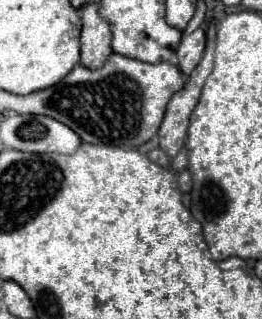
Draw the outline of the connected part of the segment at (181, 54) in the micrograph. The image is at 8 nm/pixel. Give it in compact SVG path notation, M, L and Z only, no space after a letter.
M199 28L191 34L183 34L181 38L181 44L177 48L177 60L179 60L179 70L183 76L189 76L195 66L199 64L201 56L203 56L203 50L205 50L205 30Z

